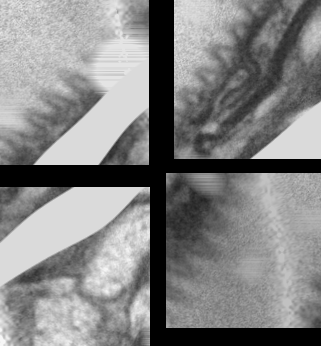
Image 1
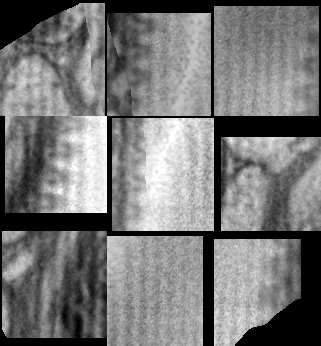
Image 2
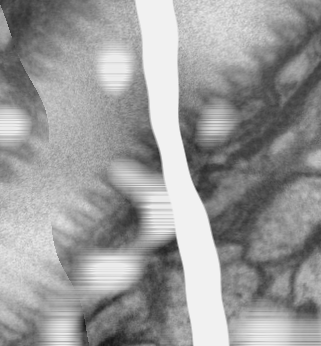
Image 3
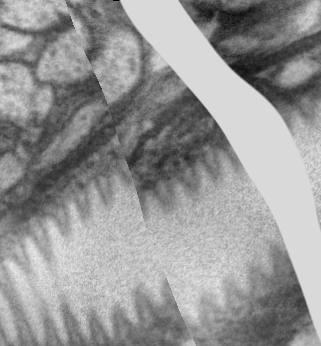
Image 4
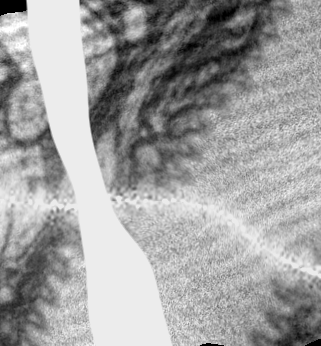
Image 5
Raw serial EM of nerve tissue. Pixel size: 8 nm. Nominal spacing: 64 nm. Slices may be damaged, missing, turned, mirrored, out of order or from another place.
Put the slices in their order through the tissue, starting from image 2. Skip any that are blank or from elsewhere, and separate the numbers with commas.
2, 5, 1, 3, 4

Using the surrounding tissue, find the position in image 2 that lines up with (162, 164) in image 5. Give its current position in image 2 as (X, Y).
(127, 50)

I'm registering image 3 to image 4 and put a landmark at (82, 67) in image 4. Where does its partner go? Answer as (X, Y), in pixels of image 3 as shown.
(269, 215)

